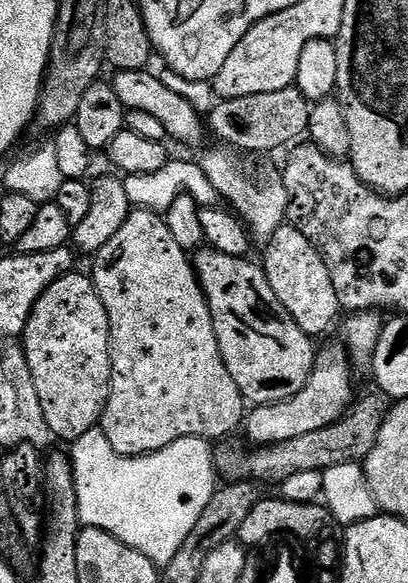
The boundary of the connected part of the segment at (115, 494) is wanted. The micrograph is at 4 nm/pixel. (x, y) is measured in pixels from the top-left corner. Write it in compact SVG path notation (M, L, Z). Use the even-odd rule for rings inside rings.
M97 427L73 441L71 448L74 449L69 449L68 455L74 461L79 521L87 528L99 528L120 538L120 542L132 546L132 550L140 550L140 554L144 554L144 558L154 564L165 566L172 562L176 550L184 546L184 538L192 534L192 526L200 522L204 506L212 502L216 491L214 448L211 441L202 440L198 436L180 438L164 450L149 452L146 456L121 456L112 450L101 427Z

